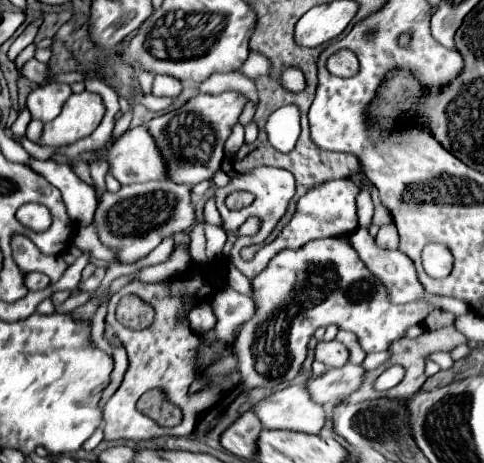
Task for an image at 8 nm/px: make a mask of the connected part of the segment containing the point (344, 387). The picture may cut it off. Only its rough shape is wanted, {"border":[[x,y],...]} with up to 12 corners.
{"border":[[347,363],[313,375],[311,399],[335,405],[361,385],[365,369]]}

